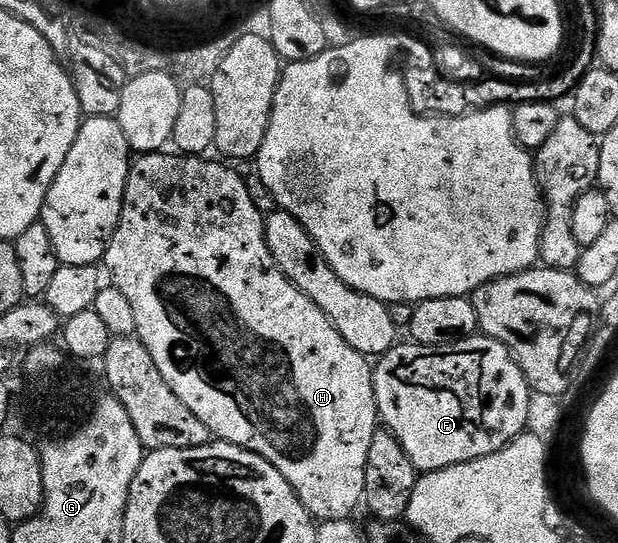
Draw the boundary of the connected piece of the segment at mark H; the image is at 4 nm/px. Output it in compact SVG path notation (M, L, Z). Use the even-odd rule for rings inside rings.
M169 153L143 154L132 159L125 185L121 219L103 259L104 269L107 274L109 269L109 274L113 277L110 278L112 285L117 286L123 296L127 296L127 301L135 311L136 337L140 338L147 352L151 352L155 368L163 372L163 380L171 384L175 396L179 396L179 400L183 400L183 404L187 404L187 408L191 408L191 412L195 412L195 416L199 416L203 424L207 424L214 439L255 452L267 459L272 466L279 468L279 472L283 472L283 480L291 484L291 488L314 519L326 522L353 518L353 509L360 507L365 497L367 451L370 450L371 440L379 429L373 383L374 367L370 359L355 352L355 348L351 348L351 344L347 344L347 340L339 336L329 317L315 303L307 300L307 296L303 296L303 292L299 292L299 288L295 288L295 284L291 284L291 280L287 280L285 273L275 264L271 248L267 248L265 239L266 215L261 214L259 208L255 208L251 192L247 192L244 177L240 173L237 175L229 167L232 165L221 160L212 162L212 157L209 156Z

